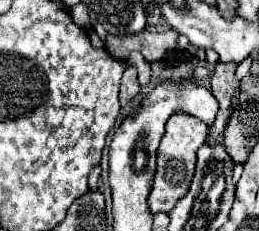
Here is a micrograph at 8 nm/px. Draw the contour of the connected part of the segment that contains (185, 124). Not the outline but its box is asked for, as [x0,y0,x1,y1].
[148,113,208,213]

